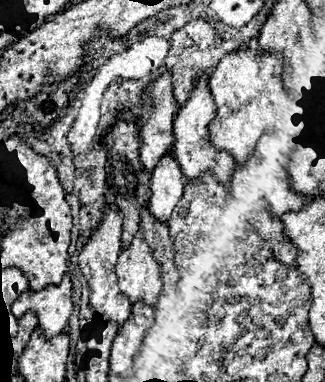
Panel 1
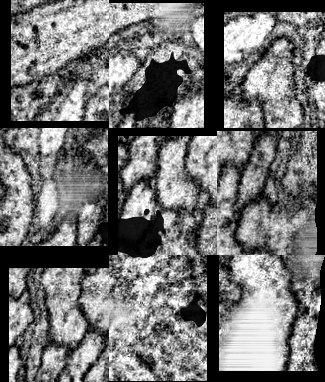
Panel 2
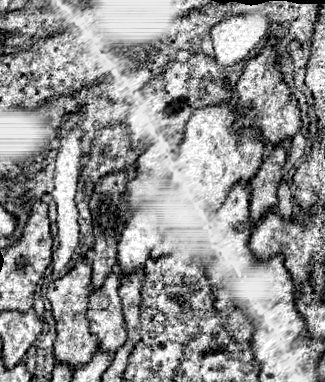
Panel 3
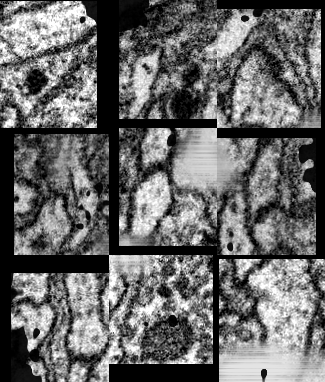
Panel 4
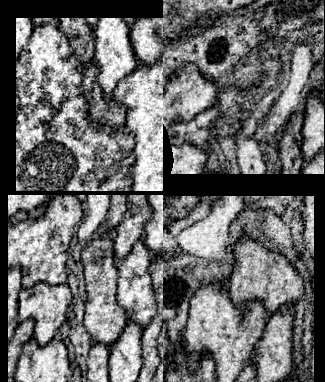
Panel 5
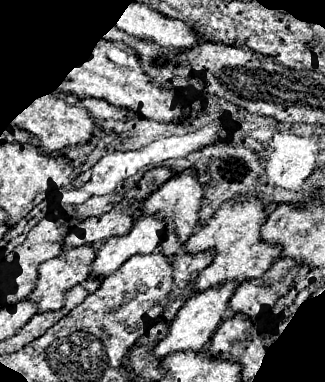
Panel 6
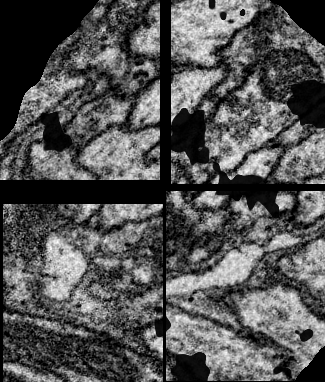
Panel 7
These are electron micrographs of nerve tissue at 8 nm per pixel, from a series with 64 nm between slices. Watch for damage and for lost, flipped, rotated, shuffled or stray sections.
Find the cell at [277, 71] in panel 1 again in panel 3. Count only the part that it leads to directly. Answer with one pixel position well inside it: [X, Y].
[213, 159]

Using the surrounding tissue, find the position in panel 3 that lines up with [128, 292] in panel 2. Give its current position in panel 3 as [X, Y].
[155, 314]

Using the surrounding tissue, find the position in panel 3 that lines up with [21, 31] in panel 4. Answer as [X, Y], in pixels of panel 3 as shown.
[39, 63]

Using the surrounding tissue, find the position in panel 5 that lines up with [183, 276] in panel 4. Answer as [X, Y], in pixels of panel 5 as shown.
[61, 104]

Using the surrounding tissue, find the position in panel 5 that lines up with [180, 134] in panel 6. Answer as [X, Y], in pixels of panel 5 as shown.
[281, 89]

